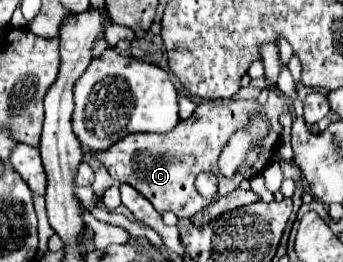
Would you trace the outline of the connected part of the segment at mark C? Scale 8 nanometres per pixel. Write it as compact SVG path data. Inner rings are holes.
M270 91L266 105L260 105L258 101L248 101L248 99L230 99L226 103L200 103L194 109L192 117L180 121L172 131L162 135L146 135L146 133L126 135L118 143L114 143L114 147L102 153L96 153L96 157L106 165L112 179L120 183L128 183L134 189L138 189L142 195L146 195L146 199L150 199L150 203L154 205L158 213L172 211L180 219L186 219L210 203L196 191L194 181L204 171L220 175L216 161L224 143L232 135L232 131L236 131L244 121L248 121L252 113L262 113L270 119L270 125L272 125L270 135L260 143L262 151L260 151L260 145L256 149L258 171L264 171L272 161L274 149L282 133L282 125L278 117L288 109L290 105L286 97L278 95L276 91Z

